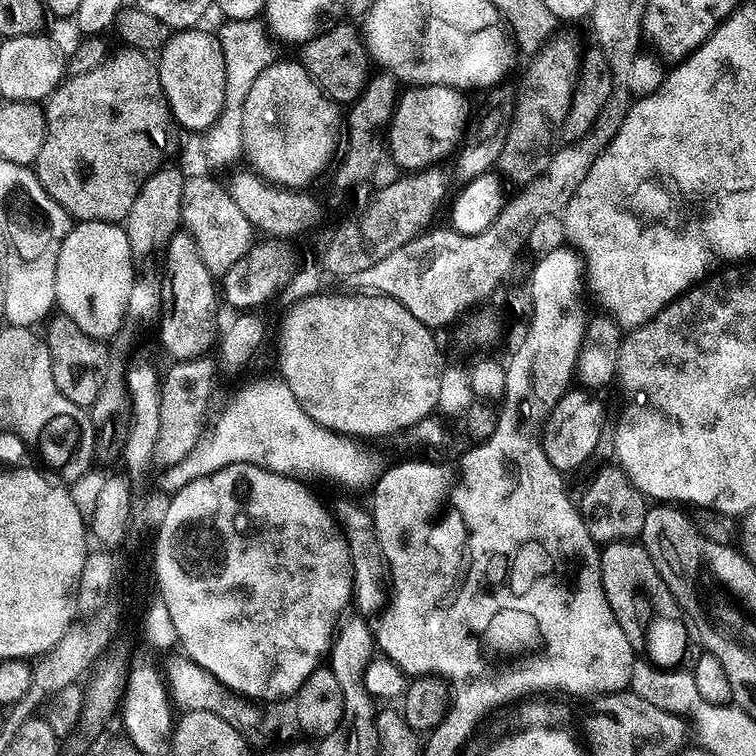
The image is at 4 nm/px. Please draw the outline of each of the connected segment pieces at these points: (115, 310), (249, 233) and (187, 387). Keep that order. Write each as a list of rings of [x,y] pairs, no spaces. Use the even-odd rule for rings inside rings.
[[[82,220],[69,227],[66,238],[58,250],[56,263],[56,308],[75,322],[82,334],[90,334],[95,340],[111,341],[110,338],[124,327],[124,317],[128,315],[130,290],[136,281],[132,269],[130,242],[123,227],[111,220]]]
[[[189,175],[185,179],[180,223],[183,231],[196,243],[198,254],[213,278],[223,278],[230,266],[245,256],[254,243],[252,223],[243,216],[242,210],[238,210],[238,206],[234,206],[234,198],[230,198],[227,187],[208,176]]]
[[[206,358],[177,361],[171,366],[160,384],[157,441],[151,459],[151,465],[160,472],[177,465],[195,451],[203,435],[202,422],[216,379],[215,365]]]

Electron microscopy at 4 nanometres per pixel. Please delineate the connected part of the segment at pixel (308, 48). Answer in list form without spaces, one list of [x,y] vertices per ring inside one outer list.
[[[337,22],[325,27],[314,39],[307,40],[298,53],[300,63],[312,75],[316,85],[340,106],[359,100],[370,79],[370,61],[364,51],[364,43],[357,29],[355,32],[350,25],[348,22]]]

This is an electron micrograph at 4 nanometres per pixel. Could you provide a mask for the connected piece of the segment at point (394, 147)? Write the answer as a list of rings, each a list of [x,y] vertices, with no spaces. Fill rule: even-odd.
[[[421,84],[419,86],[408,86],[399,93],[395,112],[387,125],[388,138],[386,137],[386,148],[392,152],[392,160],[400,170],[423,170],[439,165],[439,160],[444,160],[457,151],[462,137],[465,135],[464,123],[468,120],[468,104],[464,101],[465,93],[458,88],[450,86],[434,86],[433,84]]]

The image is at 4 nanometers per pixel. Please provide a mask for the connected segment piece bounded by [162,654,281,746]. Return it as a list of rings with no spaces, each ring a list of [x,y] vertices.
[[[177,654],[177,656],[170,657],[165,662],[164,668],[162,666],[162,675],[171,703],[177,709],[184,712],[197,712],[198,710],[213,712],[226,722],[230,722],[230,726],[234,726],[239,732],[249,737],[255,736],[261,745],[276,746],[281,743],[277,736],[272,738],[264,730],[264,722],[266,722],[266,716],[270,714],[270,706],[257,706],[253,701],[231,692],[222,682],[218,682],[218,678],[214,678],[214,674],[210,674],[205,668],[195,664],[188,656]]]

